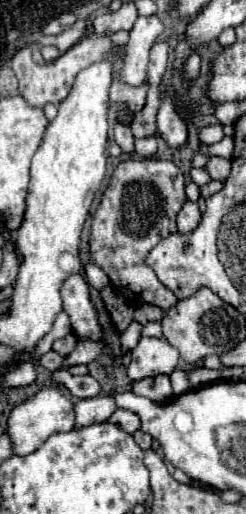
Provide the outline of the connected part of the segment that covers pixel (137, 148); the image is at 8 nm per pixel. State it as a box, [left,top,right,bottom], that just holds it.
[134,137,156,157]

